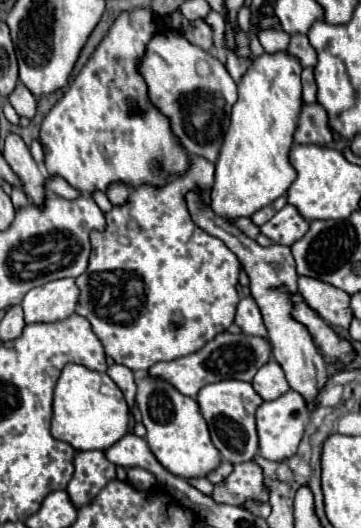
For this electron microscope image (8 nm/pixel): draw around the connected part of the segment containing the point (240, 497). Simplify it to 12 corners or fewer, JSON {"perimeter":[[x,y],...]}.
{"perimeter":[[254,461],[214,485],[216,503],[268,503],[264,471]]}

